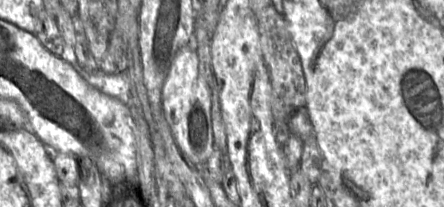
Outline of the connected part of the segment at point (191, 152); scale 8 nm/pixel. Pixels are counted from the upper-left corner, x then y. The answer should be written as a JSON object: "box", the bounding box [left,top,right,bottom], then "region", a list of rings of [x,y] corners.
{"box":[162,33,215,166],"region":[[[195,33],[194,41],[190,41],[190,43],[181,48],[173,60],[162,88],[162,107],[164,116],[179,149],[196,166],[205,166],[205,163],[215,149],[212,123],[212,98],[210,89],[199,71],[199,57],[196,49]]]}

